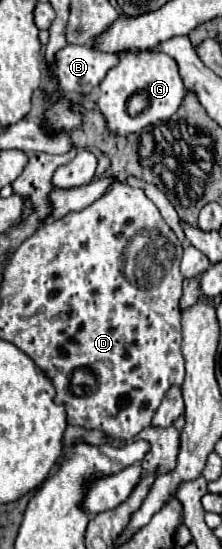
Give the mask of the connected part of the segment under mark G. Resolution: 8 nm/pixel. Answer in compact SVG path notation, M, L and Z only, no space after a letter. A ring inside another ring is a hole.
M147 49L123 55L119 63L109 69L99 85L97 107L107 119L107 127L115 135L131 135L147 125L165 121L175 115L183 103L185 91L187 89L183 85L175 59L171 59L167 53Z

